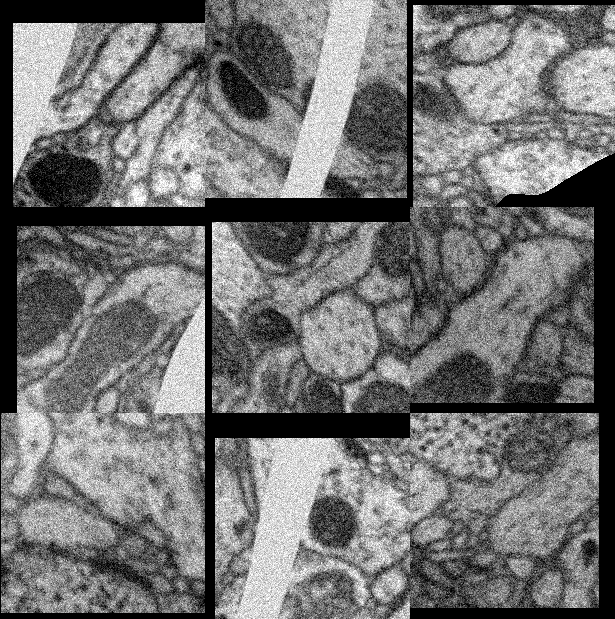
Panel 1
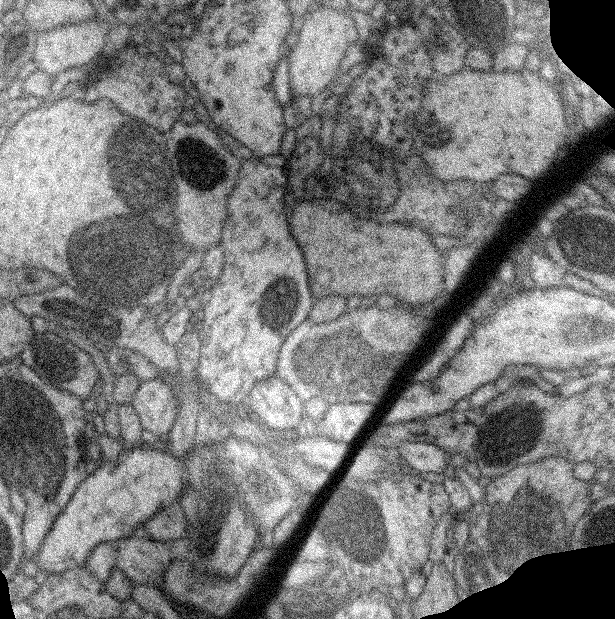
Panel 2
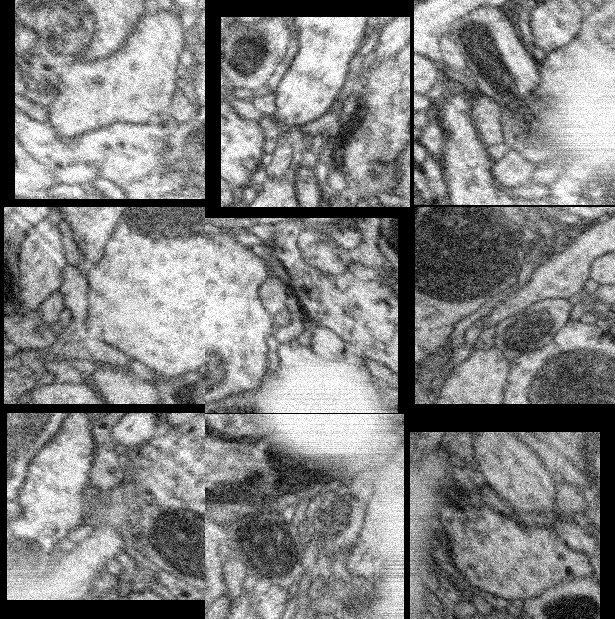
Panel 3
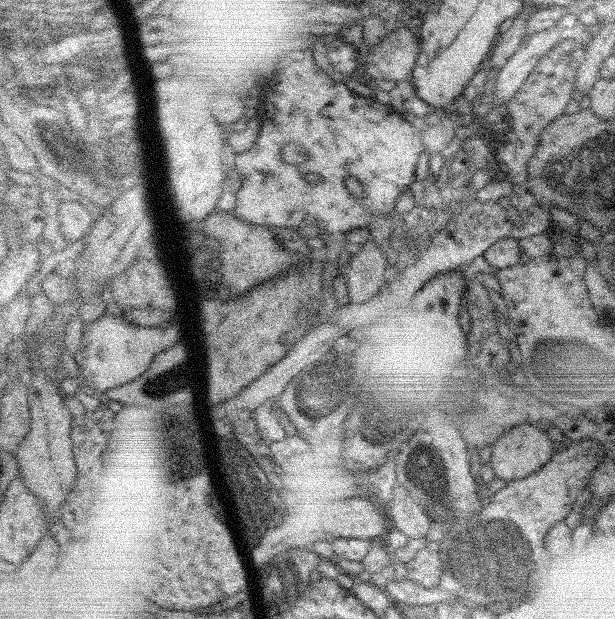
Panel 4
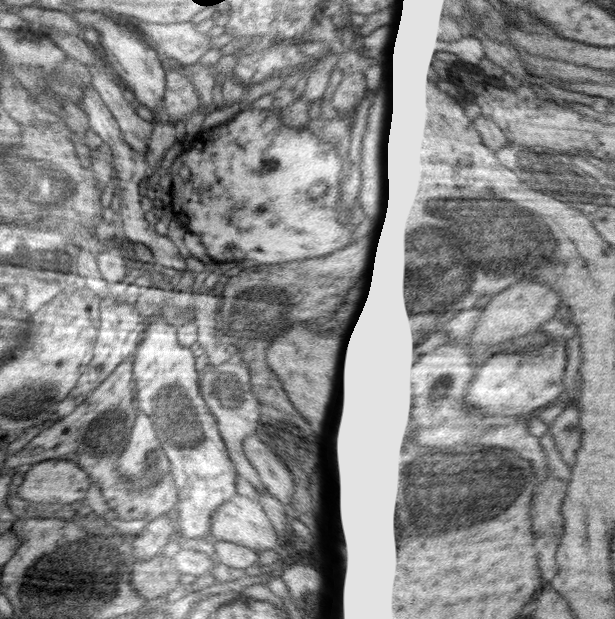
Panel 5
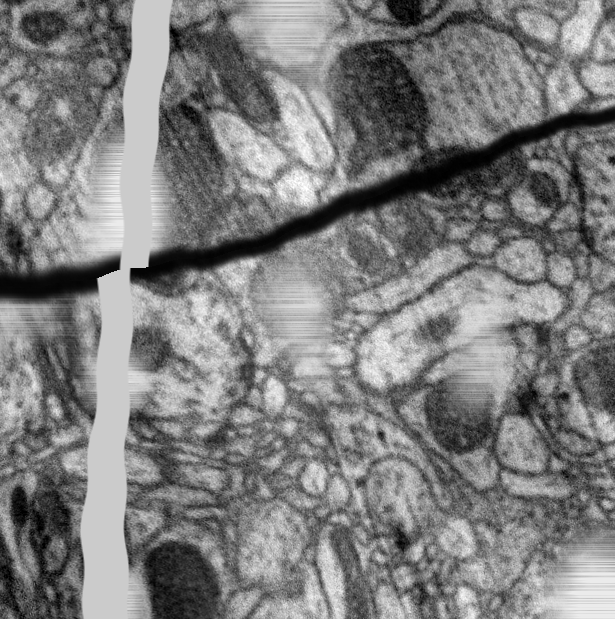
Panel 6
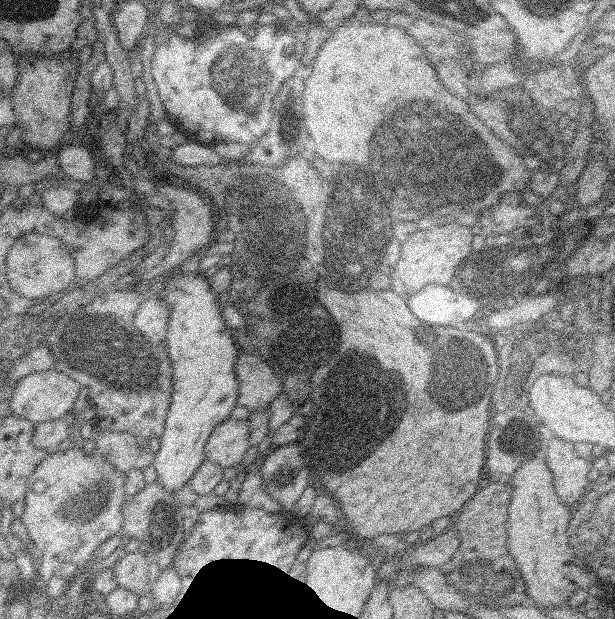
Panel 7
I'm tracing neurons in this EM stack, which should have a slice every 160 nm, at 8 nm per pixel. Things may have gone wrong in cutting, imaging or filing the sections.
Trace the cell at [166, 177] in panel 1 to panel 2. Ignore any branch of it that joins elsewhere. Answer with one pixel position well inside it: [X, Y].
[439, 542]

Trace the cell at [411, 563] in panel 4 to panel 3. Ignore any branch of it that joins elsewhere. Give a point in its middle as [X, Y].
[484, 112]

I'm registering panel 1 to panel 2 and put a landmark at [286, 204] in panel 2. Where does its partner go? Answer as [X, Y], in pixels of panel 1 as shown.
[211, 184]

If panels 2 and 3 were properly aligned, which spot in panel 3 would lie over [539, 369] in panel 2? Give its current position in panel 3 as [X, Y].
[329, 128]

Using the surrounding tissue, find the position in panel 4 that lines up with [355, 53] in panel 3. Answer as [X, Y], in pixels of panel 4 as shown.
[493, 58]

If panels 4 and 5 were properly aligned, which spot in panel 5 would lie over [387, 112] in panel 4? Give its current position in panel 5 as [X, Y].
[192, 139]

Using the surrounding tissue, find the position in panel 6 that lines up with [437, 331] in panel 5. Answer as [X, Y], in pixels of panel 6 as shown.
[268, 204]

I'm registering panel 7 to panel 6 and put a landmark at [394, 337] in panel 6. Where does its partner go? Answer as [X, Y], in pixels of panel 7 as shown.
[193, 296]

